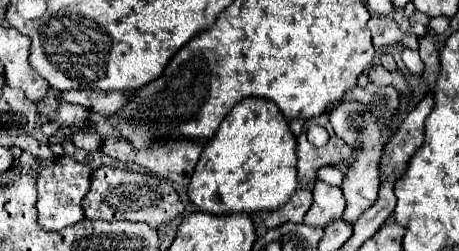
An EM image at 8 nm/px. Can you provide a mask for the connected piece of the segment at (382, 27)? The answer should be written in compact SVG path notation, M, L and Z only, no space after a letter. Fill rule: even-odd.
M372 17L368 21L368 29L372 31L374 47L391 46L396 43L404 46L404 32L394 21L386 17Z

